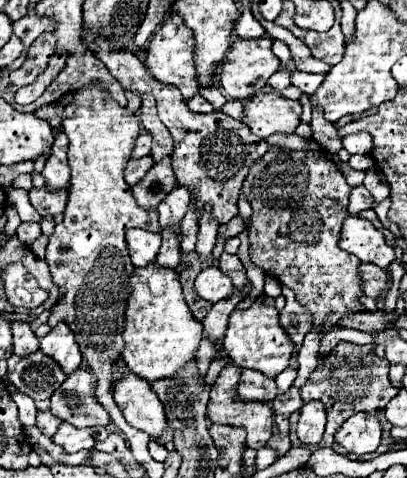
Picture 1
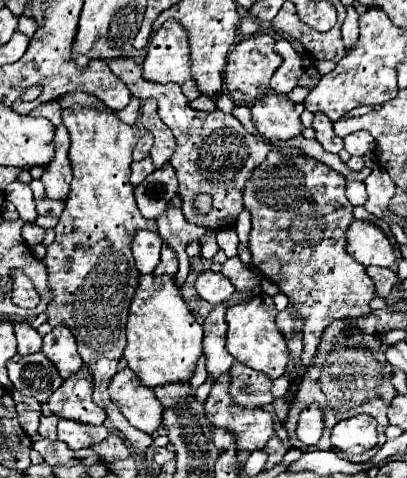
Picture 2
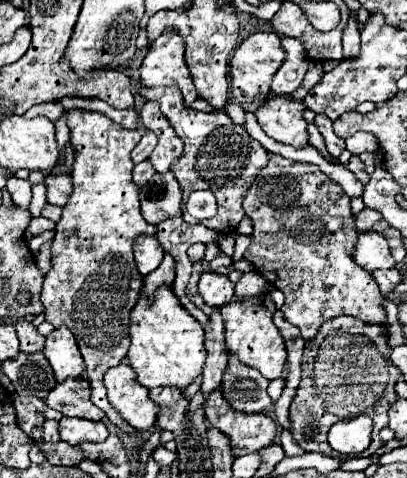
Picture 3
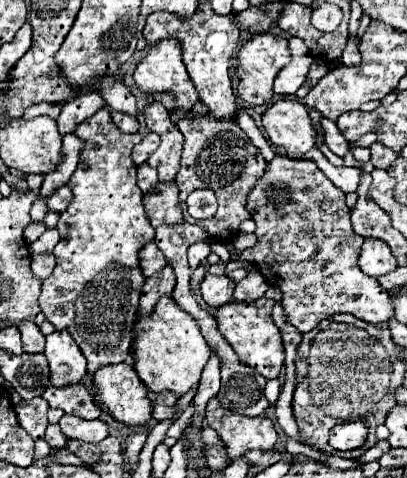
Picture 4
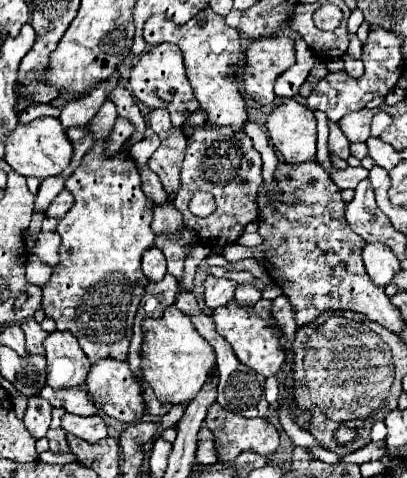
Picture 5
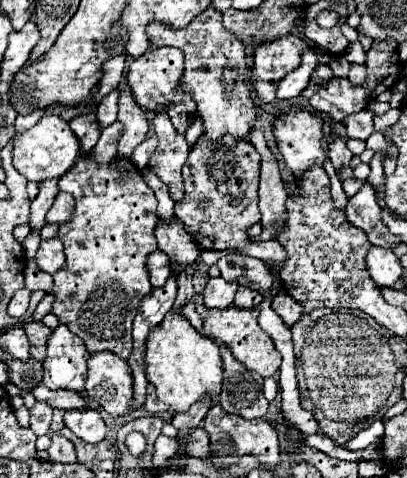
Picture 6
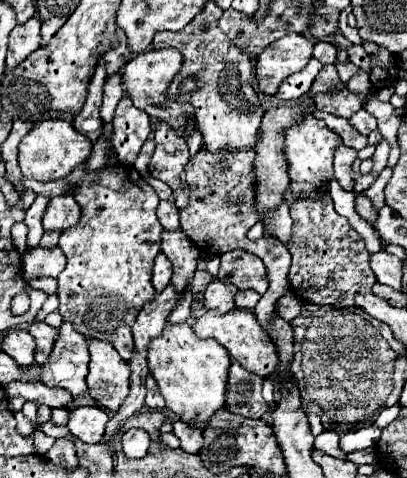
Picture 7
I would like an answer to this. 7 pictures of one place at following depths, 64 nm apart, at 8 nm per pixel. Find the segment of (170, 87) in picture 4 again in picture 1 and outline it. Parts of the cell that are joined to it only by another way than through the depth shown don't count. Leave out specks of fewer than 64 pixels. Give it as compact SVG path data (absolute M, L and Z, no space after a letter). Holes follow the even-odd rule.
M170 14L166 16L164 24L158 28L158 32L152 36L150 44L148 44L148 56L146 56L146 68L148 72L164 84L174 84L180 88L184 98L194 98L200 90L198 82L196 82L196 72L194 72L194 60L192 60L192 52L194 52L194 36L192 30L182 22L182 18L178 14Z

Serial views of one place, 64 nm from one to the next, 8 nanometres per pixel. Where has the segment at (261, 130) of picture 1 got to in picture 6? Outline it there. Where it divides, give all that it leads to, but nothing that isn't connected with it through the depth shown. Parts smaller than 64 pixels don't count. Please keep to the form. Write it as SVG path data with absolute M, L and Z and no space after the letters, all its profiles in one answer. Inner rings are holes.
M296 108L280 114L274 120L274 136L276 136L278 150L296 180L302 180L302 172L308 172L308 168L324 166L324 162L328 160L328 144L332 142L332 136L324 136L322 126L324 120L318 114L308 110L296 110Z

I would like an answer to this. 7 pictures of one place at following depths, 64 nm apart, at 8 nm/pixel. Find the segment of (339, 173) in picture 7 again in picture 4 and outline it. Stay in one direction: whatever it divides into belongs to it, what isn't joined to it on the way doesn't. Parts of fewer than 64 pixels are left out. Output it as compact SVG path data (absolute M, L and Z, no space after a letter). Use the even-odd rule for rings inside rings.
M324 118L324 120L322 120L322 128L324 128L324 132L326 132L326 146L328 146L336 156L344 156L344 154L348 152L350 144L348 144L348 140L342 136L342 132L336 128L336 124Z

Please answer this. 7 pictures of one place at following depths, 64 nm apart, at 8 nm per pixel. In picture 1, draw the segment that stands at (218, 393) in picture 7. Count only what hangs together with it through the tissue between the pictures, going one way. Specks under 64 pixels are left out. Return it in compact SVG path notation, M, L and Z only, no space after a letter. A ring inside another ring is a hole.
M150 264L146 268L136 268L132 274L132 292L126 306L124 342L126 348L122 358L126 366L146 382L156 382L172 378L180 368L184 368L192 358L196 358L198 344L202 340L202 324L188 310L178 272Z

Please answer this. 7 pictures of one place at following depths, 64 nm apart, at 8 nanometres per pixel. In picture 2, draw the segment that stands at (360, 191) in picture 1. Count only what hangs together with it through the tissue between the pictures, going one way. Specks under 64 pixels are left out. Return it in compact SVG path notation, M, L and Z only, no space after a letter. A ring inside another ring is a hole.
M346 180L346 196L350 200L352 206L358 206L358 204L364 204L366 202L366 188L364 188L364 182L358 182L358 180Z

